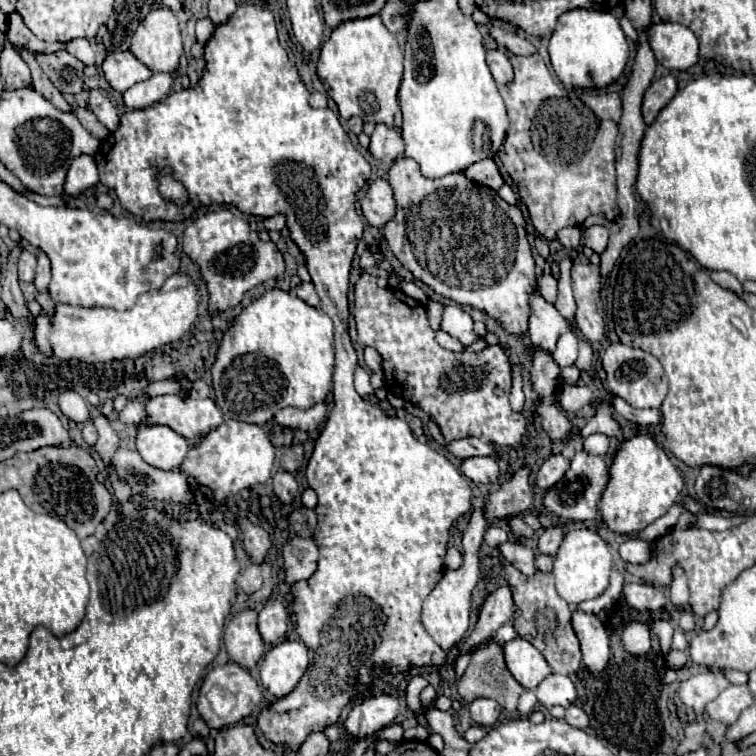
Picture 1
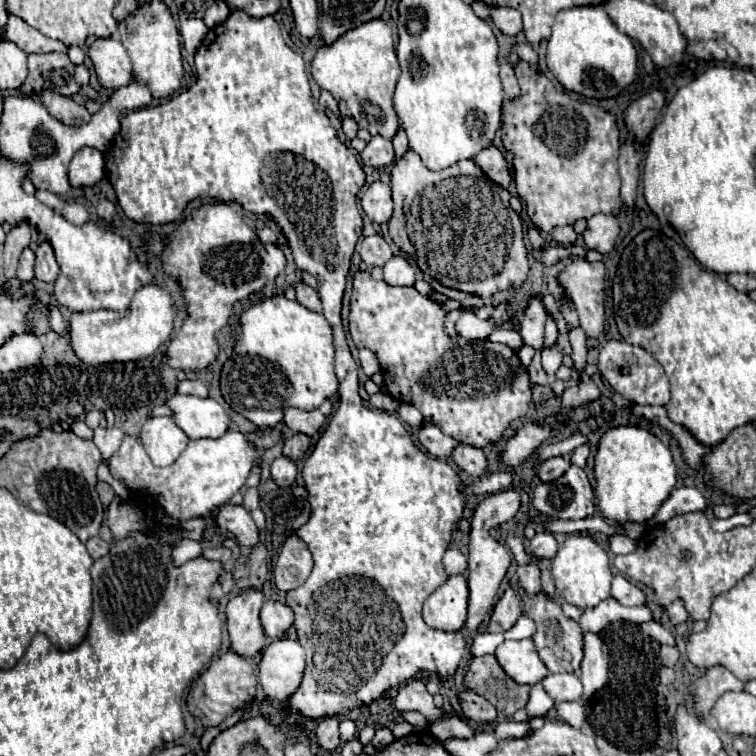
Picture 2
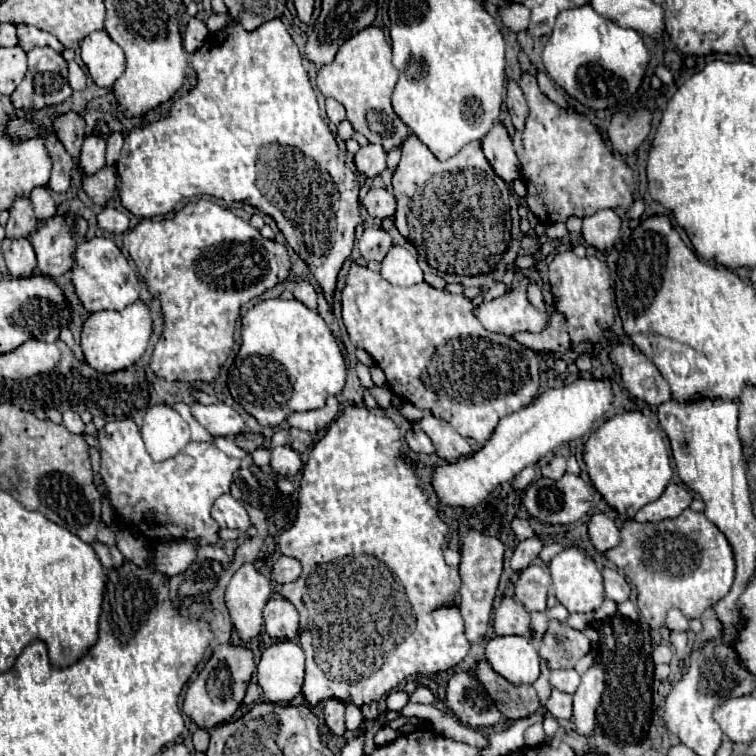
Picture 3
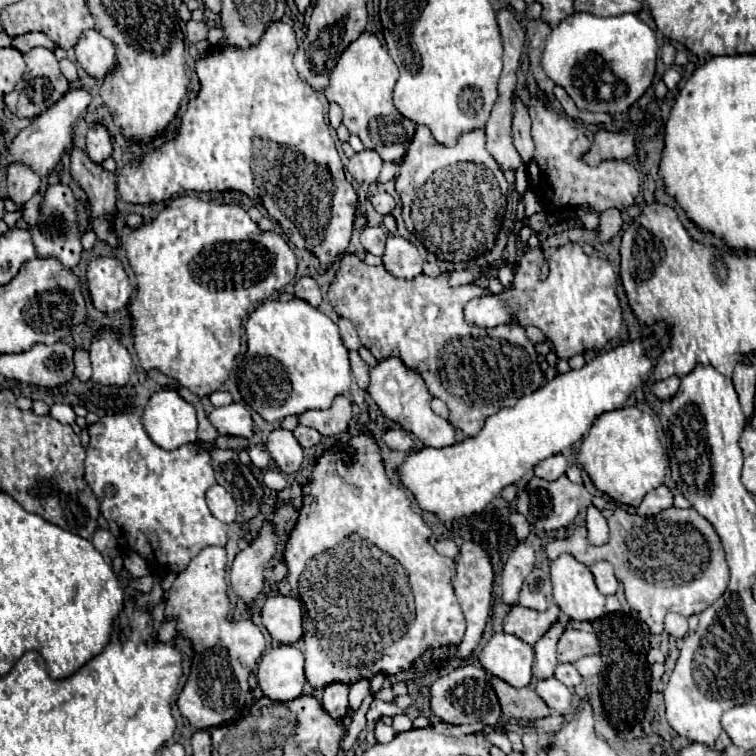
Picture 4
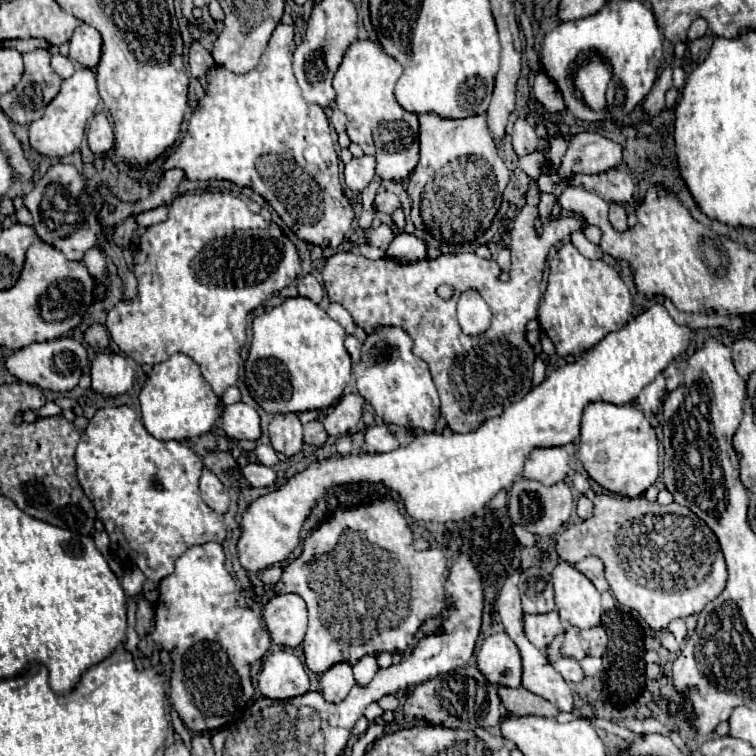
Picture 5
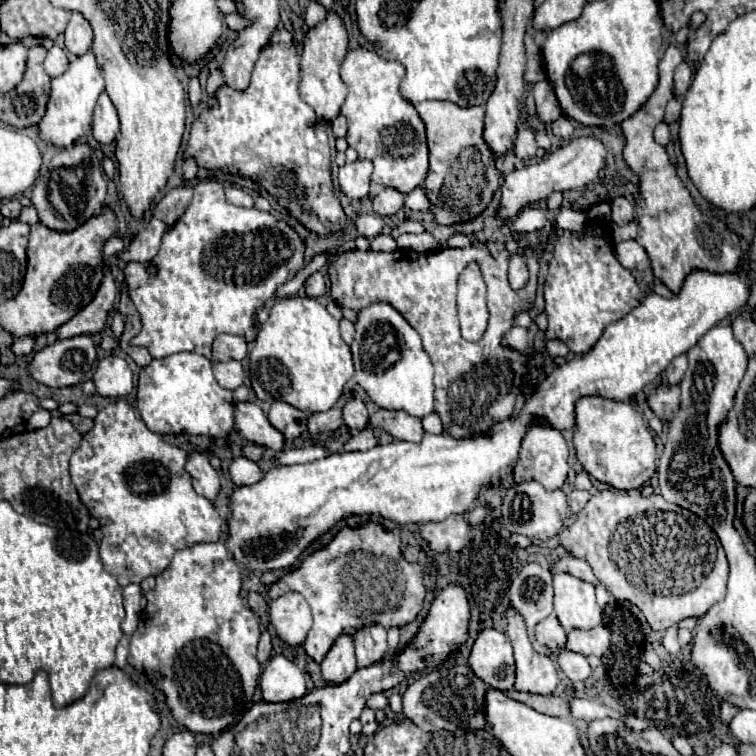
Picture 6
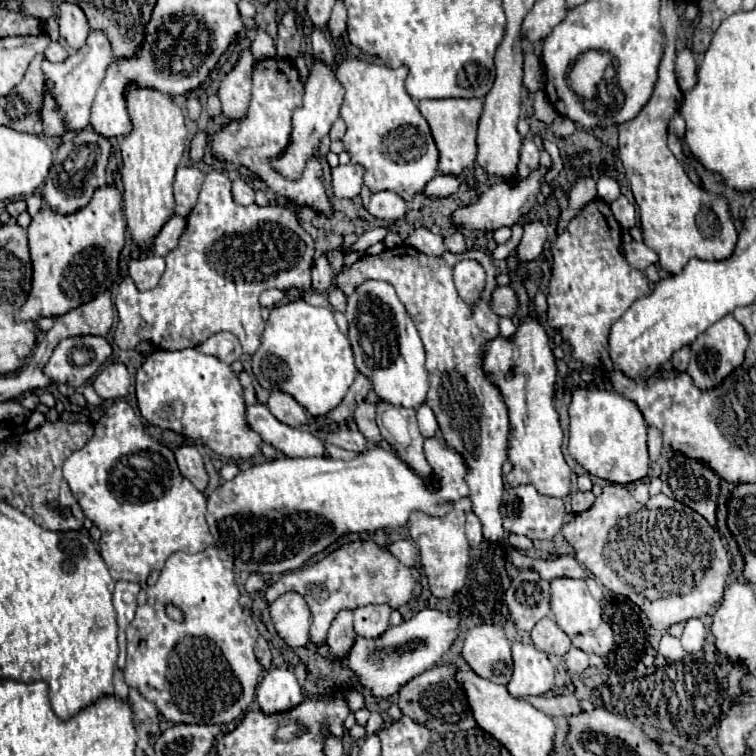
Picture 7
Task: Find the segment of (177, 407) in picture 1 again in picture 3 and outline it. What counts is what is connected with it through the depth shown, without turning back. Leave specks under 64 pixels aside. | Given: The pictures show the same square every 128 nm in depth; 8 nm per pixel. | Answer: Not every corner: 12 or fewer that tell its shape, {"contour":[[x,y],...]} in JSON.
{"contour":[[190,404],[214,436],[236,436],[242,416],[226,404]]}

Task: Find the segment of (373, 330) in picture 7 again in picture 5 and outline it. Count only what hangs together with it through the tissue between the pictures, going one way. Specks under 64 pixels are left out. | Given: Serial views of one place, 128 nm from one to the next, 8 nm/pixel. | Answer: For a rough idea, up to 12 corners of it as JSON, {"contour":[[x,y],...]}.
{"contour":[[376,326],[352,366],[386,424],[432,432],[440,400],[400,326]]}

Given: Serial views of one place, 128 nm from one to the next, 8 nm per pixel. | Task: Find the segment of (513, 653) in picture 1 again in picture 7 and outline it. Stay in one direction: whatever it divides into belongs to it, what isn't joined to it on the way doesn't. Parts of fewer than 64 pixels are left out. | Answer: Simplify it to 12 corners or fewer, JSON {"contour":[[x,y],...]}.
{"contour":[[502,628],[468,630],[462,656],[478,676],[508,684],[510,642]]}

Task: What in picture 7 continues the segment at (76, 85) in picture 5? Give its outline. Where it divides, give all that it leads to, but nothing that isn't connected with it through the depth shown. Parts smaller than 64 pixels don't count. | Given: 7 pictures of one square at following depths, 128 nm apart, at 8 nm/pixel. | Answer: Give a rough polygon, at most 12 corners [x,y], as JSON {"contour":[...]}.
{"contour":[[102,30],[66,62],[42,60],[70,130],[90,124],[90,108],[112,46]]}

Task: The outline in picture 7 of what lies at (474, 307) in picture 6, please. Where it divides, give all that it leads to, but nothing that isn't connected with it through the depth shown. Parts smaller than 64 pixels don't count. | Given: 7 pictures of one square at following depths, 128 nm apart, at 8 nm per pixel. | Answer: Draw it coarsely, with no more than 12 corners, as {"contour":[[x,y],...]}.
{"contour":[[474,260],[454,268],[460,296],[472,304],[484,290],[484,268]]}

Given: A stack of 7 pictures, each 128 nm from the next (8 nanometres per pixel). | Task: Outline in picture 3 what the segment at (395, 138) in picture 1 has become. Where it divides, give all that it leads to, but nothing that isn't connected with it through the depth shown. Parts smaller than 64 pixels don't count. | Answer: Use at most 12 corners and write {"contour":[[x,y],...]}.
{"contour":[[368,144],[354,156],[354,166],[366,178],[386,170],[386,152]]}

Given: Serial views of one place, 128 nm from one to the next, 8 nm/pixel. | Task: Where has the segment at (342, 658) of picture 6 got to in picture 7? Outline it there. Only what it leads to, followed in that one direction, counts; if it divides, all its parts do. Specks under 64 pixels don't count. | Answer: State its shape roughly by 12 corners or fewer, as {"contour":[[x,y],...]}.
{"contour":[[340,610],[328,630],[330,652],[352,644],[352,610]]}

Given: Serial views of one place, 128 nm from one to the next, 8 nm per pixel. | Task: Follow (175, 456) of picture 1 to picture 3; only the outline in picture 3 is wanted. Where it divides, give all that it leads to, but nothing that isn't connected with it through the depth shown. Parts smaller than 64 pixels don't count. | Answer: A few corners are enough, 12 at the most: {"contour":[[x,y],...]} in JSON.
{"contour":[[168,404],[148,408],[142,438],[154,460],[176,456],[190,428]]}

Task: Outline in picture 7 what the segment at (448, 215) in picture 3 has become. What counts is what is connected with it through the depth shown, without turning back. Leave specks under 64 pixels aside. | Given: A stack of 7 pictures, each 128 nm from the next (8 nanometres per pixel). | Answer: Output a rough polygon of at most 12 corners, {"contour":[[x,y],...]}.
{"contour":[[482,98],[420,100],[440,172],[476,162]]}

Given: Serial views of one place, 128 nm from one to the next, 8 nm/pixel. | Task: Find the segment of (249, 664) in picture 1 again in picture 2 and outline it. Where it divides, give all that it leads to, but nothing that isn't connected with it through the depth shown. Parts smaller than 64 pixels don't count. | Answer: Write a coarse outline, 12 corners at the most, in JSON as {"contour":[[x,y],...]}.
{"contour":[[246,588],[226,604],[232,650],[254,658],[266,644],[264,592]]}

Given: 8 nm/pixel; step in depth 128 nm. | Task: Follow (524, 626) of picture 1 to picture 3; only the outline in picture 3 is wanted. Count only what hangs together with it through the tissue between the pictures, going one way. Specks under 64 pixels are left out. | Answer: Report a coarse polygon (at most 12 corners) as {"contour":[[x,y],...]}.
{"contour":[[558,620],[540,640],[550,668],[574,668],[590,640]]}

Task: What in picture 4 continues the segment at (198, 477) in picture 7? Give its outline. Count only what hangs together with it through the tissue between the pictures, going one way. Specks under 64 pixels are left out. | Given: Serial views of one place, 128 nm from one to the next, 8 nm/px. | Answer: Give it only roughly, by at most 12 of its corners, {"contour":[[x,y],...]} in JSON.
{"contour":[[220,484],[208,488],[210,512],[224,524],[236,520],[236,504]]}

